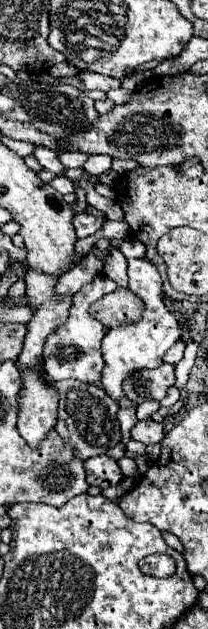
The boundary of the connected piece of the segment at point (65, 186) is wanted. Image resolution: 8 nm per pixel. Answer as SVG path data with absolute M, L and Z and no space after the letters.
M53 177L53 179L49 181L49 185L51 185L53 189L57 189L59 193L63 193L63 195L65 195L65 193L73 193L73 191L75 191L75 189L73 189L73 187L75 187L75 183L73 183L73 181L69 181L67 177Z

